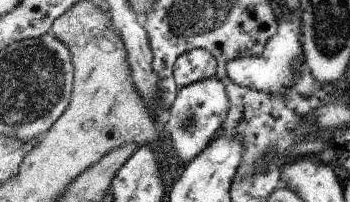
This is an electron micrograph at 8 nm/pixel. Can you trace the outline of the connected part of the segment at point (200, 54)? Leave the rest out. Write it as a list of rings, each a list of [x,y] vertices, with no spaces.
[[[203,48],[188,51],[173,66],[173,79],[179,89],[216,75],[217,60]]]

